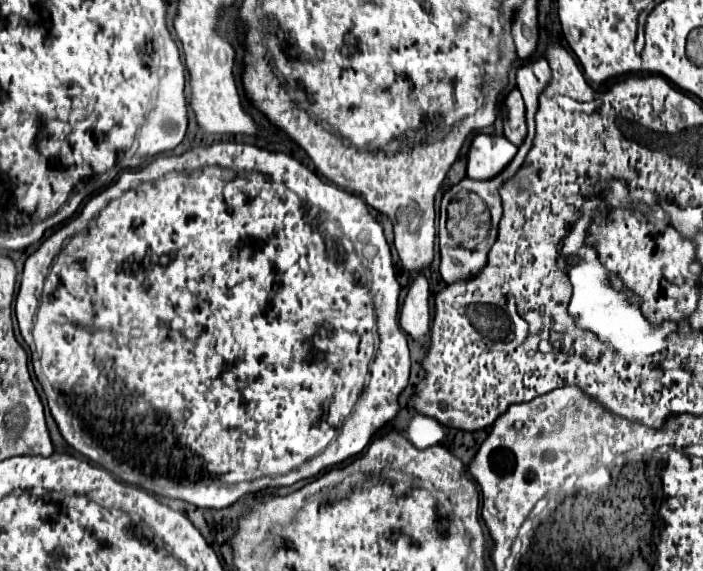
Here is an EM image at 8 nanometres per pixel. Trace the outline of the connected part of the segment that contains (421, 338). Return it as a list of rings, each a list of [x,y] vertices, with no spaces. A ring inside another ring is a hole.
[[[416,275],[410,283],[410,291],[404,299],[400,313],[400,327],[420,345],[430,339],[430,305],[428,305],[428,281],[424,275]]]

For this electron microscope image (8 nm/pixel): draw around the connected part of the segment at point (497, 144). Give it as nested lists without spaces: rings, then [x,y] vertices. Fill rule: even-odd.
[[[476,135],[468,151],[468,177],[494,179],[516,155],[518,147],[496,135]]]

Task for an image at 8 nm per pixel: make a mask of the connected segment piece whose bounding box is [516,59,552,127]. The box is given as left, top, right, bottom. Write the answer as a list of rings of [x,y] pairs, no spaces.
[[[534,59],[534,61],[528,61],[524,63],[520,69],[518,69],[518,89],[522,95],[526,95],[526,117],[528,117],[528,123],[532,127],[532,119],[534,119],[534,113],[538,109],[538,97],[540,93],[544,93],[546,85],[550,83],[552,75],[550,75],[550,65],[546,59]]]

